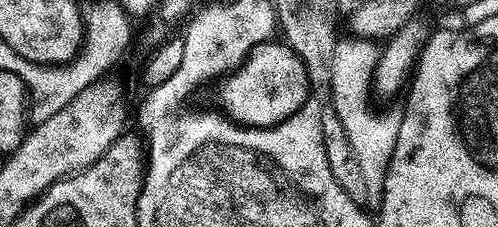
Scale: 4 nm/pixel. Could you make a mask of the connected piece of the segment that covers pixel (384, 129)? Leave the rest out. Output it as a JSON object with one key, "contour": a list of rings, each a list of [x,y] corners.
{"contour":[[[345,36],[338,41],[335,48],[335,60],[329,92],[331,105],[342,122],[345,136],[349,138],[355,157],[359,160],[360,171],[363,172],[364,187],[367,188],[366,203],[373,208],[380,207],[383,196],[383,180],[387,176],[387,164],[391,164],[391,152],[395,152],[400,117],[393,114],[376,114],[369,107],[373,69],[377,63],[379,50],[370,39],[356,36]]]}

